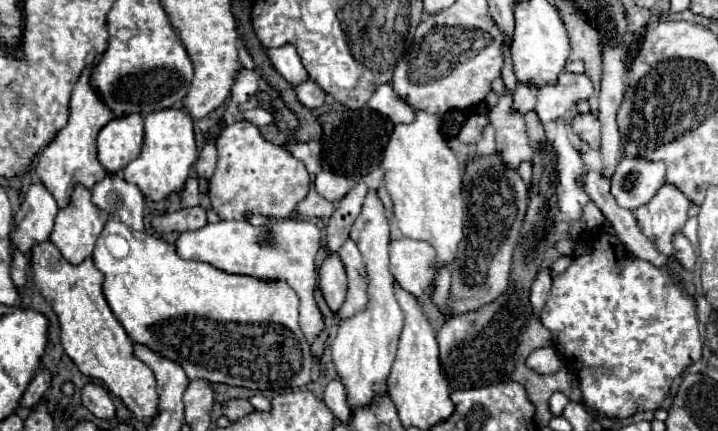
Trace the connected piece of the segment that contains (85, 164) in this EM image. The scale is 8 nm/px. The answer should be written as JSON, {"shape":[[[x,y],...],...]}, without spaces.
{"shape":[[[93,66],[85,68],[79,74],[79,82],[73,88],[71,94],[71,116],[67,126],[57,134],[57,138],[39,154],[39,162],[37,162],[37,176],[39,180],[47,186],[47,190],[55,196],[59,206],[67,206],[73,186],[75,184],[83,184],[87,188],[93,188],[95,182],[99,182],[107,172],[101,166],[101,162],[97,160],[97,134],[99,130],[113,118],[113,112],[109,112],[103,96],[91,88],[91,74],[93,74]]]}

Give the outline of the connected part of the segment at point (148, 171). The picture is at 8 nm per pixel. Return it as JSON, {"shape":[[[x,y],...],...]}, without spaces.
{"shape":[[[165,108],[159,112],[147,114],[143,118],[143,124],[145,124],[145,136],[143,136],[141,152],[135,160],[131,160],[125,166],[123,178],[127,182],[139,186],[139,190],[147,198],[159,202],[159,200],[167,198],[171,192],[183,188],[183,184],[189,176],[189,170],[197,160],[193,120],[181,108]]]}

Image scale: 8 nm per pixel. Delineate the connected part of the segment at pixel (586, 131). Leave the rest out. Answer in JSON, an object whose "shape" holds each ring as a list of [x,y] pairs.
{"shape":[[[587,112],[587,114],[577,114],[573,118],[573,130],[575,134],[585,140],[593,150],[599,150],[601,148],[601,124],[599,120]]]}

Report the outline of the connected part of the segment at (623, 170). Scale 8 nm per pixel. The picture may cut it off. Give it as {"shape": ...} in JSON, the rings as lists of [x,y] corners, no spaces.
{"shape":[[[623,156],[611,176],[611,196],[621,208],[637,210],[665,184],[665,164]]]}

